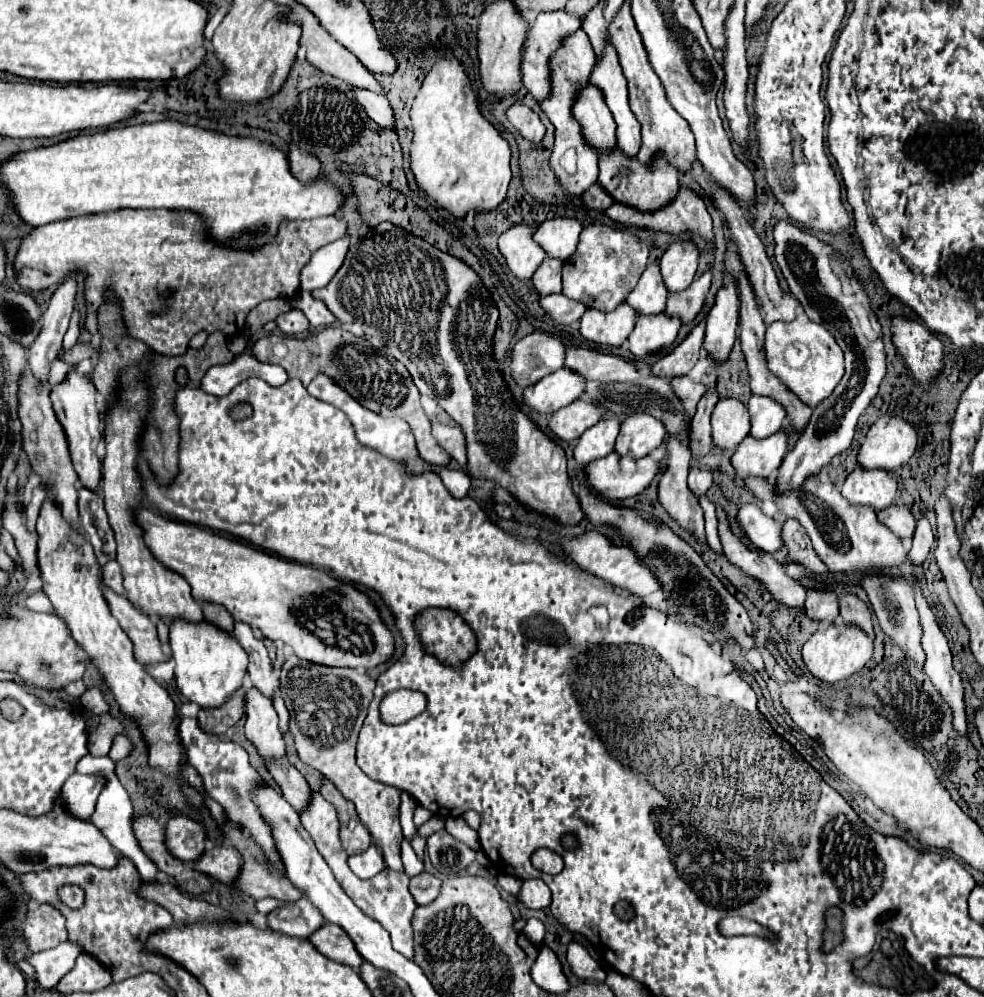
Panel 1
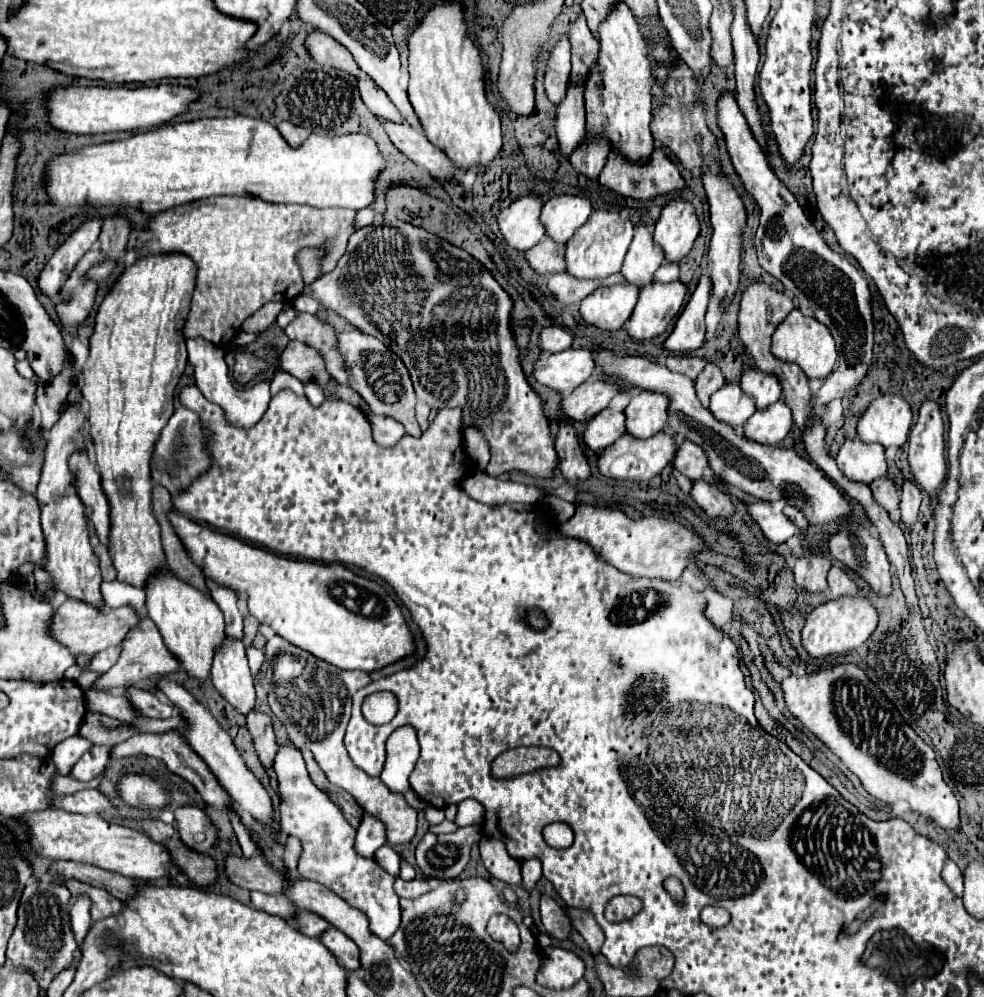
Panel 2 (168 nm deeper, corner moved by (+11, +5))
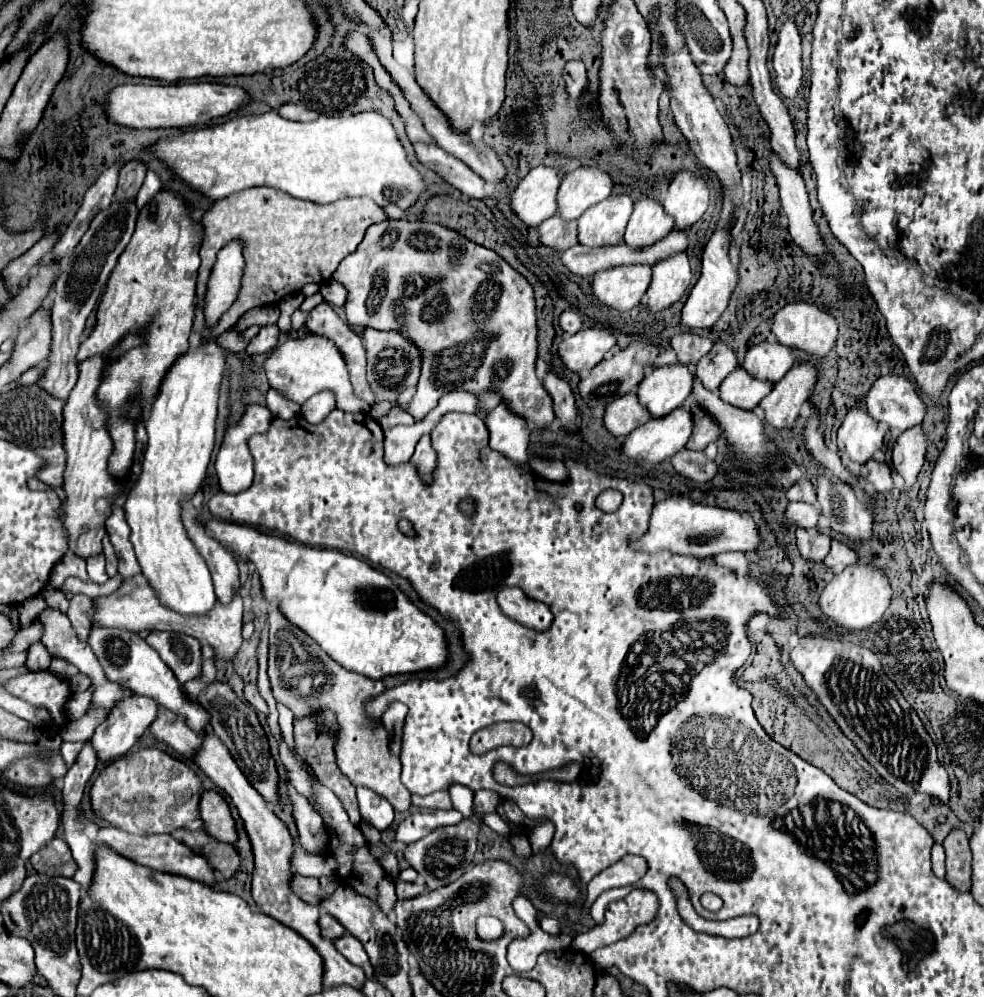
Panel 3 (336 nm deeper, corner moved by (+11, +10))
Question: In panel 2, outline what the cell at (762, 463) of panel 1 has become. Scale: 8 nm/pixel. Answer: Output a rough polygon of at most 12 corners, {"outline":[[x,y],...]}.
{"outline":[[783,401],[755,411],[743,437],[775,447],[787,437],[791,411]]}

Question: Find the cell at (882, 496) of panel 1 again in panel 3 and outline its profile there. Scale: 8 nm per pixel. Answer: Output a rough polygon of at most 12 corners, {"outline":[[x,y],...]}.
{"outline":[[851,408],[837,430],[845,458],[865,464],[883,446],[885,428]]}

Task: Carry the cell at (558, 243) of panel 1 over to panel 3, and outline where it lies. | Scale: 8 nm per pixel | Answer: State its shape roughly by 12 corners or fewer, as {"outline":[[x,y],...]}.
{"outline":[[599,166],[569,172],[557,204],[563,220],[577,220],[605,200],[613,178]]}

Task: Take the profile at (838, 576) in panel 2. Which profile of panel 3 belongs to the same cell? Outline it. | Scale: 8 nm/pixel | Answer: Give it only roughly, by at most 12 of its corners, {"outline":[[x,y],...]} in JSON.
{"outline":[[841,540],[831,542],[825,564],[843,570],[857,562],[855,550]]}

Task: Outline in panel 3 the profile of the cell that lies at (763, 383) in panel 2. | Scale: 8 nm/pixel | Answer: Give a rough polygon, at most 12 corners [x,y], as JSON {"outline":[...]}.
{"outline":[[773,338],[747,350],[743,368],[779,382],[795,362],[795,348]]}

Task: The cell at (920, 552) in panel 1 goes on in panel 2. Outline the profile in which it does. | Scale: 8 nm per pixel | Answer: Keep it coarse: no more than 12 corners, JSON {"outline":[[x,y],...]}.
{"outline":[[913,481],[903,483],[901,521],[913,531],[921,493]]}

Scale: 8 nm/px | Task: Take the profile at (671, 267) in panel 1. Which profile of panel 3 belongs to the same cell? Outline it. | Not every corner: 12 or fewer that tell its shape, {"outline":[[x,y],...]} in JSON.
{"outline":[[679,170],[663,206],[691,228],[709,206],[705,178]]}

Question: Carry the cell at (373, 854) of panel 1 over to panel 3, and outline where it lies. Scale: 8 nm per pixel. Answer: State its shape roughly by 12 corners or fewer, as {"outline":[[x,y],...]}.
{"outline":[[359,786],[357,800],[365,822],[385,830],[393,806],[377,792]]}

